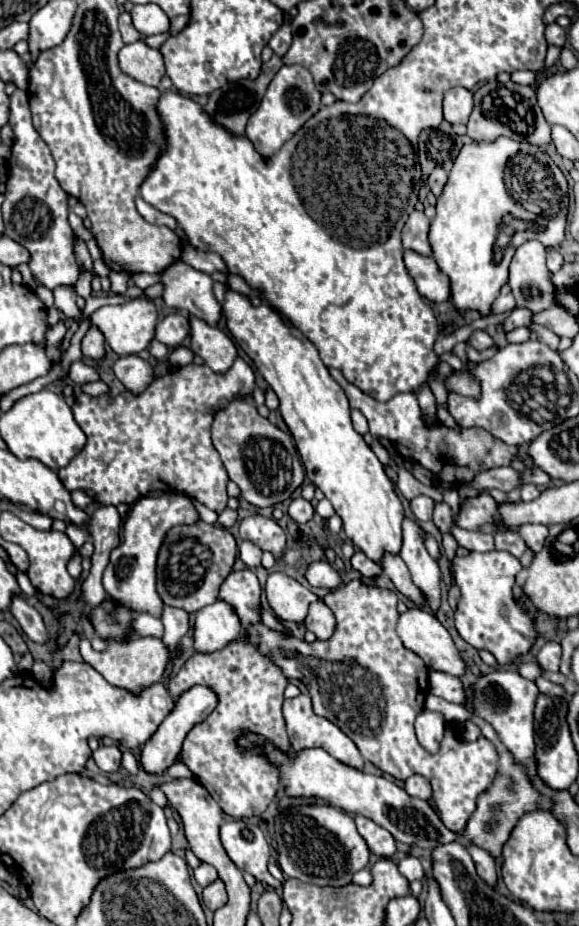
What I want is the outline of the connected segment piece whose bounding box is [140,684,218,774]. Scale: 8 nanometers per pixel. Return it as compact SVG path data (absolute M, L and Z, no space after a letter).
M192 686L188 688L186 692L182 692L176 700L174 700L174 710L164 718L164 722L160 724L160 728L154 732L154 736L144 744L144 750L142 750L142 758L140 758L140 764L146 772L152 772L152 774L158 774L158 772L164 772L170 764L174 764L174 760L178 760L178 754L180 754L180 748L182 748L182 742L186 738L186 734L200 722L206 720L206 716L216 708L218 704L218 694L208 688L208 686Z

